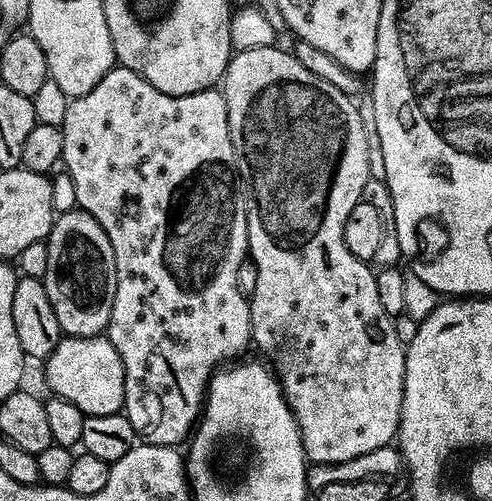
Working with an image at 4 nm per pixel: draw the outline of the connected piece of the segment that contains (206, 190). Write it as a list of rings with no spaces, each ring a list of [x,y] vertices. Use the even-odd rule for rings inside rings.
[[[115,67],[88,91],[88,95],[73,98],[68,107],[68,115],[64,115],[61,125],[64,135],[64,151],[61,164],[65,172],[70,173],[76,187],[76,205],[100,227],[104,227],[104,235],[108,235],[108,243],[112,243],[112,251],[116,259],[116,299],[112,303],[112,315],[108,326],[108,340],[116,347],[125,369],[125,403],[124,415],[96,415],[87,417],[84,423],[84,435],[80,442],[85,452],[96,455],[96,459],[108,462],[119,461],[136,444],[134,432],[145,444],[173,445],[179,444],[191,434],[201,410],[205,404],[206,390],[212,374],[223,363],[233,362],[241,358],[246,348],[251,348],[250,335],[250,302],[247,294],[242,294],[238,286],[238,272],[242,269],[242,260],[248,257],[248,223],[246,222],[246,195],[242,192],[242,182],[238,179],[238,168],[234,158],[232,139],[228,131],[228,107],[224,95],[217,88],[196,91],[192,95],[168,95],[152,83],[148,83],[140,74],[131,69]]]

